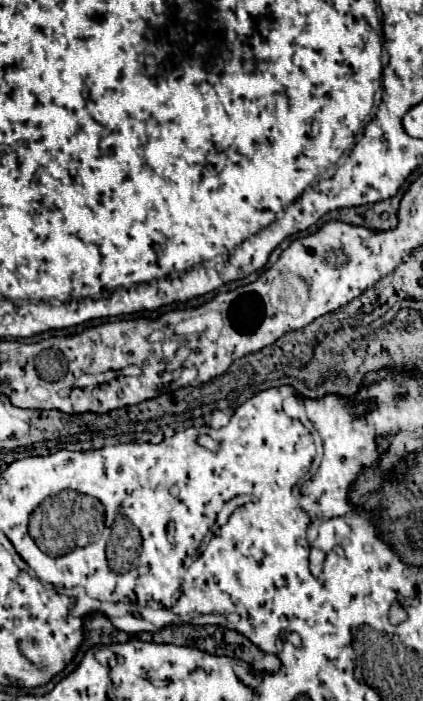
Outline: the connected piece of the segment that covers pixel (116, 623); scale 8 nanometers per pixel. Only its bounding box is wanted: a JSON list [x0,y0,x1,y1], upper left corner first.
[110,615,156,634]

